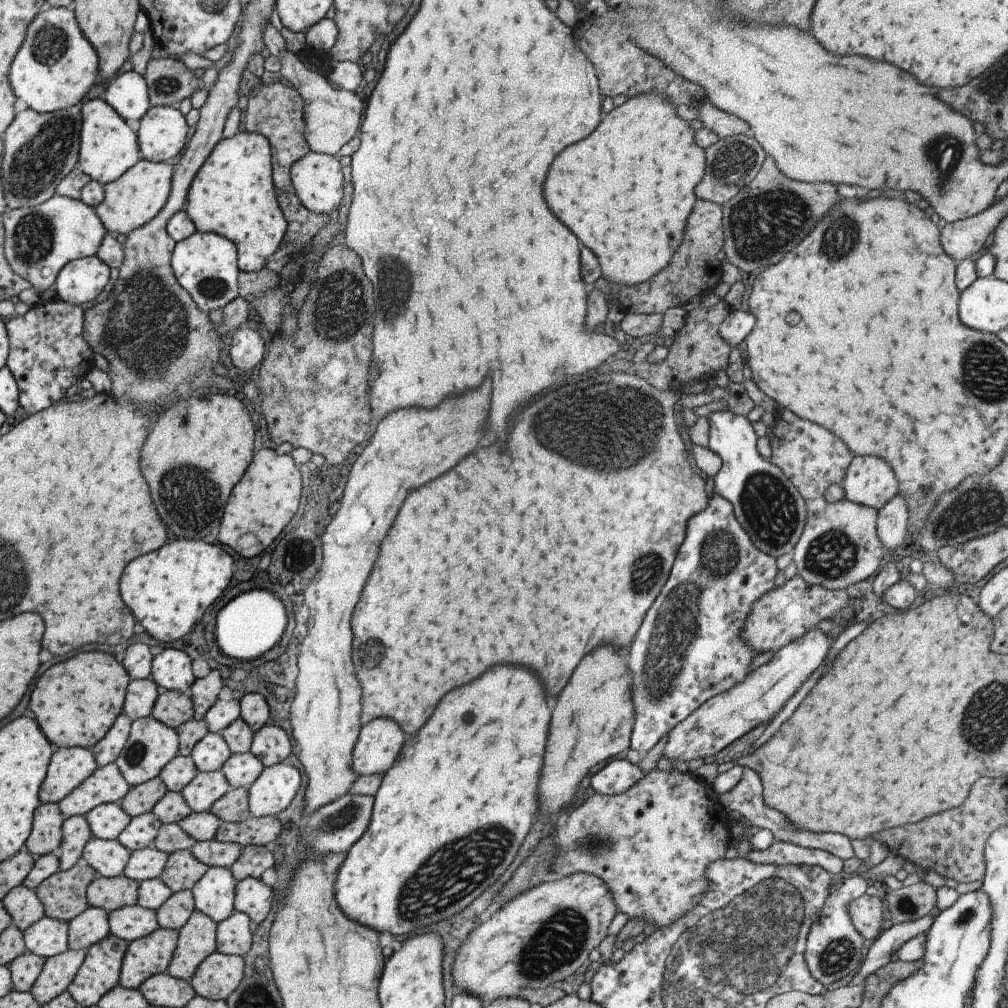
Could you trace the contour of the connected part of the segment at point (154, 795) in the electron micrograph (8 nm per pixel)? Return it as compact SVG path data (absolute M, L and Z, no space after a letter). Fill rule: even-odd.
M157 776L141 784L129 787L124 797L119 801L119 806L125 814L134 817L149 813L155 803L165 794L166 786Z

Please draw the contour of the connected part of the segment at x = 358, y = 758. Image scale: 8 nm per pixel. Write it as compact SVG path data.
M375 718L360 725L351 751L351 768L359 775L383 776L395 762L405 742L399 726L389 718Z

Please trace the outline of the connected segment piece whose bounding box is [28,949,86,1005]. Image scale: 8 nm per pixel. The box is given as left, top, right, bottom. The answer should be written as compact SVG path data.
M65 949L45 959L39 976L28 990L37 1004L45 1004L66 990L81 966L85 953L85 950Z

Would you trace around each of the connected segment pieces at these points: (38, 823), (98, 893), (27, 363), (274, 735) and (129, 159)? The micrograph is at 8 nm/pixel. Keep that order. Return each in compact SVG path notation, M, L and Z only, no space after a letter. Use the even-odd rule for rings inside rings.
M40 803L33 811L32 827L24 847L33 857L56 852L62 839L64 817L56 803Z
M121 874L116 877L96 876L86 886L85 896L89 907L111 912L122 906L136 904L138 882Z
M39 298L25 314L13 315L4 324L9 345L5 366L18 388L18 405L27 414L35 414L63 398L65 390L94 366L93 350L82 337L84 313L79 306L59 298Z
M275 725L260 726L253 734L248 750L265 767L281 763L295 750L289 737Z
M87 99L81 103L79 112L81 124L76 167L102 186L112 183L141 158L136 134L104 100Z

